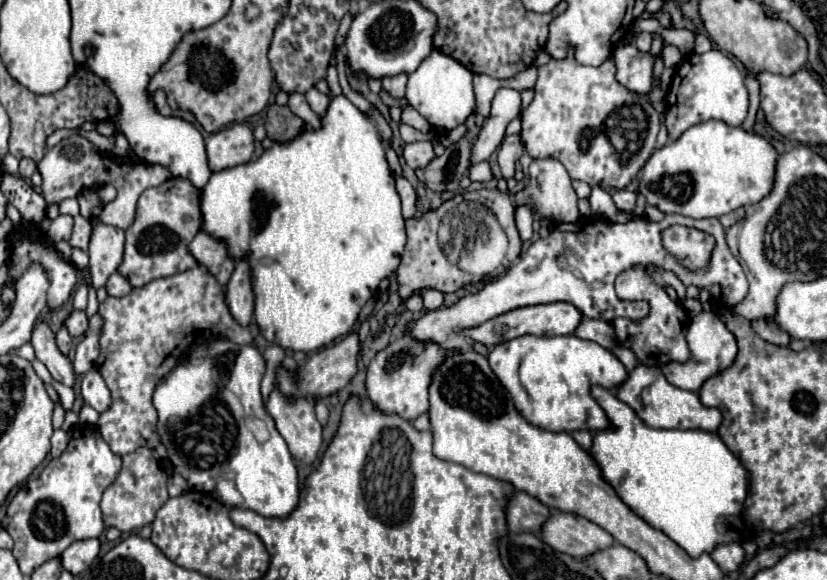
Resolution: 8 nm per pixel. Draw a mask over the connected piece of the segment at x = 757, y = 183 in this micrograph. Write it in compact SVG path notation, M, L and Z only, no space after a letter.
M708 120L690 126L678 140L656 148L644 168L638 174L638 192L646 198L648 206L656 206L664 214L682 214L690 218L718 218L736 210L738 206L748 206L760 202L774 184L774 164L776 150L768 140L746 132L742 128L732 128L720 120Z

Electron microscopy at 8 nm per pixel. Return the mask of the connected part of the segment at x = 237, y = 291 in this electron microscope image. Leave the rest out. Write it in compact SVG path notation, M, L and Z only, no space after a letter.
M244 260L236 262L234 274L226 286L226 304L230 308L232 318L240 326L248 326L252 322L254 294L252 294L252 286L250 286L250 268Z

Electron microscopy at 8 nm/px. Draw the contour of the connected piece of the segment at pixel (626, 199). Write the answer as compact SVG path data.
M622 188L622 190L616 190L616 192L612 194L612 200L614 200L614 204L616 204L616 208L618 208L620 212L630 214L630 212L634 210L634 202L636 202L634 194L636 194L636 192L630 192L630 190Z

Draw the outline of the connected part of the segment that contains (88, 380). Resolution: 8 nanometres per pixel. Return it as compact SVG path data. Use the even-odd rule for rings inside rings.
M90 370L82 378L82 400L96 412L104 412L110 406L110 390L98 370Z

